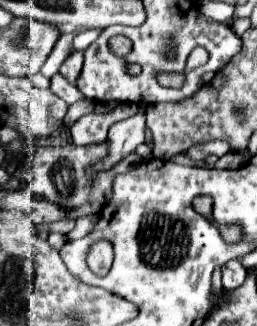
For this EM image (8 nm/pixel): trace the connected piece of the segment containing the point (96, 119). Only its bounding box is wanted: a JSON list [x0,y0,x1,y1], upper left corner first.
[70,104,138,144]

